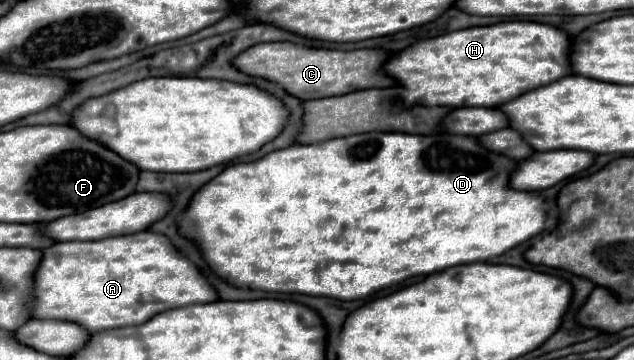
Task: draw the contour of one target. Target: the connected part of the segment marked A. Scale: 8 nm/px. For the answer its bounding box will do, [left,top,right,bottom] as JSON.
[37,231,219,333]

